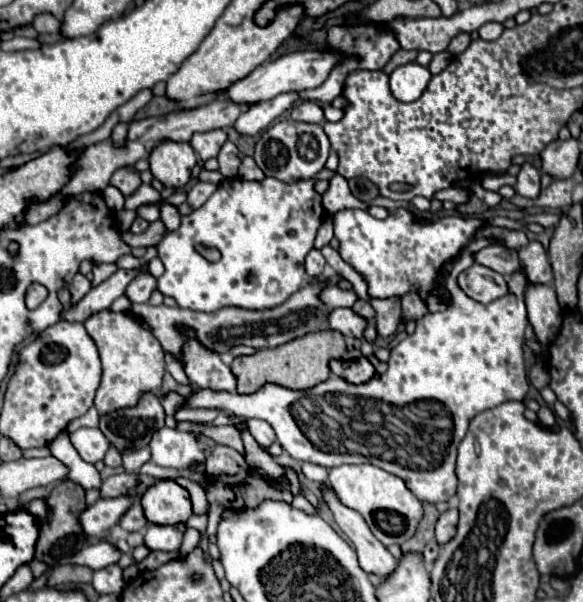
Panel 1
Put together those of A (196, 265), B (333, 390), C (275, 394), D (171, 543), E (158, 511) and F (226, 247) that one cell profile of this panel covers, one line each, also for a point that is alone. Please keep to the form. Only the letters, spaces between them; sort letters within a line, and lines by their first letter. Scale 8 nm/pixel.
A F
B C
D
E

